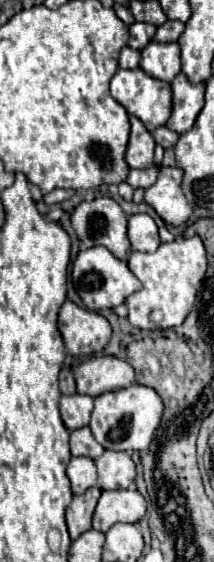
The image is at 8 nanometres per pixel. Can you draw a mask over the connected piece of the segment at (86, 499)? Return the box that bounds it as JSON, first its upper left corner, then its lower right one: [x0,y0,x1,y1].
[67,488,101,540]

